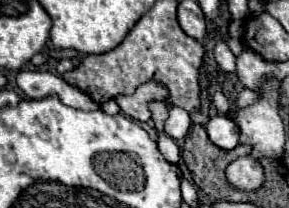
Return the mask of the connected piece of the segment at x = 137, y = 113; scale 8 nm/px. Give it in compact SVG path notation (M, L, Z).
M144 83L144 87L138 87L132 95L120 95L114 101L120 105L122 113L136 119L136 121L150 121L148 103L154 99L164 99L168 91L164 91L164 85L160 83Z

